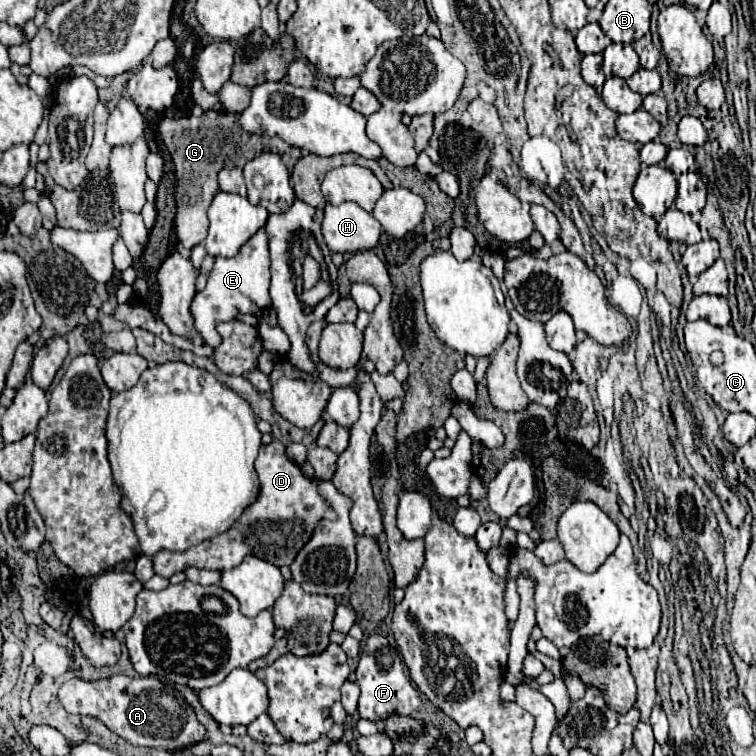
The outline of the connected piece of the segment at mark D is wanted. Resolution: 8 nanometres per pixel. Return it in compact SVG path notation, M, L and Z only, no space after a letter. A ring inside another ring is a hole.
M278 440L260 446L254 468L260 480L258 500L242 512L234 526L184 552L156 552L152 558L156 574L170 578L172 574L184 572L190 566L222 572L238 566L238 562L242 562L246 554L266 558L266 562L274 562L274 566L278 568L290 566L294 554L298 554L298 550L306 544L306 538L310 538L314 526L318 524L318 518L334 518L334 510L330 510L330 506L326 506L326 500L318 494L318 480L306 478L298 464L288 460L288 456L284 454L284 446Z

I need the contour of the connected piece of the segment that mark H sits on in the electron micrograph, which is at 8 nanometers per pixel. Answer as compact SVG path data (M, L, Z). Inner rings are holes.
M342 202L340 206L326 204L322 234L332 252L354 254L376 248L382 236L382 226L356 202Z

